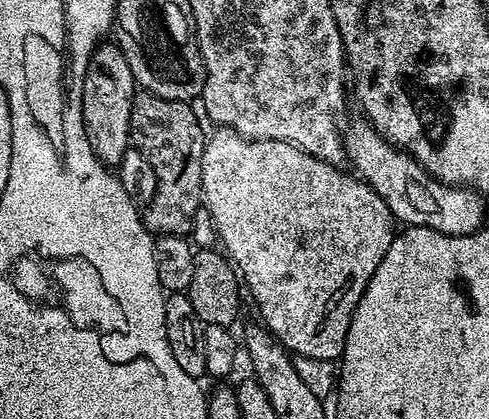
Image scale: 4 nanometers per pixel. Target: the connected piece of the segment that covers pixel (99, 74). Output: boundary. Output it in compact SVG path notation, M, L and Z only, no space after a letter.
M115 44L95 45L93 68L83 75L83 125L91 140L91 148L108 166L117 166L131 139L131 102L137 85L127 61L127 52Z

